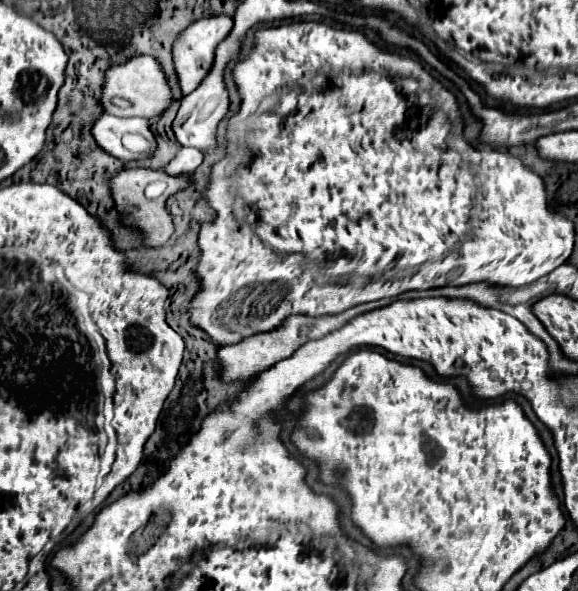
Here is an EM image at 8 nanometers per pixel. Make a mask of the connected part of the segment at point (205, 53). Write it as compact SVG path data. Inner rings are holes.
M212 14L206 18L198 18L192 24L188 24L180 36L176 38L174 46L172 46L172 62L174 62L174 72L178 76L178 86L182 90L182 94L190 94L194 90L194 86L198 86L198 82L202 82L202 78L206 76L206 70L210 70L210 62L214 56L214 46L218 46L220 38L226 38L226 34L230 32L232 26L232 18L226 14Z

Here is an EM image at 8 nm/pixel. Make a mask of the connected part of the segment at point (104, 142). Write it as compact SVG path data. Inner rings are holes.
M100 114L92 126L92 136L98 144L98 148L102 148L104 152L112 154L114 158L120 158L120 160L138 160L138 158L144 158L146 154L134 154L130 150L126 150L122 146L122 136L124 134L142 134L148 142L154 144L154 134L150 132L148 128L148 122L146 118L118 118L118 116L112 116L112 114Z

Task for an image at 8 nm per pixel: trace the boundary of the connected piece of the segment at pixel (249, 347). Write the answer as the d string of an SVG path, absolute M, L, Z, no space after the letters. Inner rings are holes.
M382 298L382 300L376 300L376 302L368 302L368 304L360 304L360 306L354 306L342 314L336 314L336 316L322 316L322 318L288 318L286 320L286 326L282 326L282 330L272 330L272 332L266 332L266 334L258 334L254 338L244 338L240 344L236 346L224 346L218 350L218 362L220 362L220 370L222 370L222 382L230 384L230 382L238 382L238 380L246 380L270 366L274 366L276 362L292 356L304 342L308 340L316 340L316 338L322 338L338 328L342 328L346 322L350 322L354 316L358 314L364 314L364 312L370 312L370 310L376 310L376 308L382 308L382 306L388 306L392 304L394 300L390 298Z

